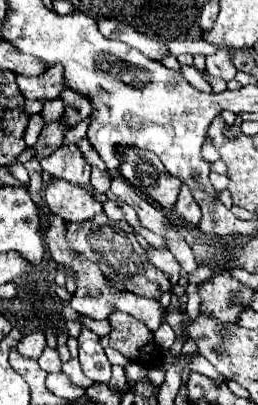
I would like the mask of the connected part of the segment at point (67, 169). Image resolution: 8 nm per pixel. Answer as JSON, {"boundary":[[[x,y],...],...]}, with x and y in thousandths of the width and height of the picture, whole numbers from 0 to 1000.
{"boundary":[[[291,356],[236,360],[190,390],[167,390],[159,415],[182,420],[190,430],[205,430],[213,440],[260,444],[298,459],[329,459],[353,442],[353,410],[322,395],[322,385]]]}

